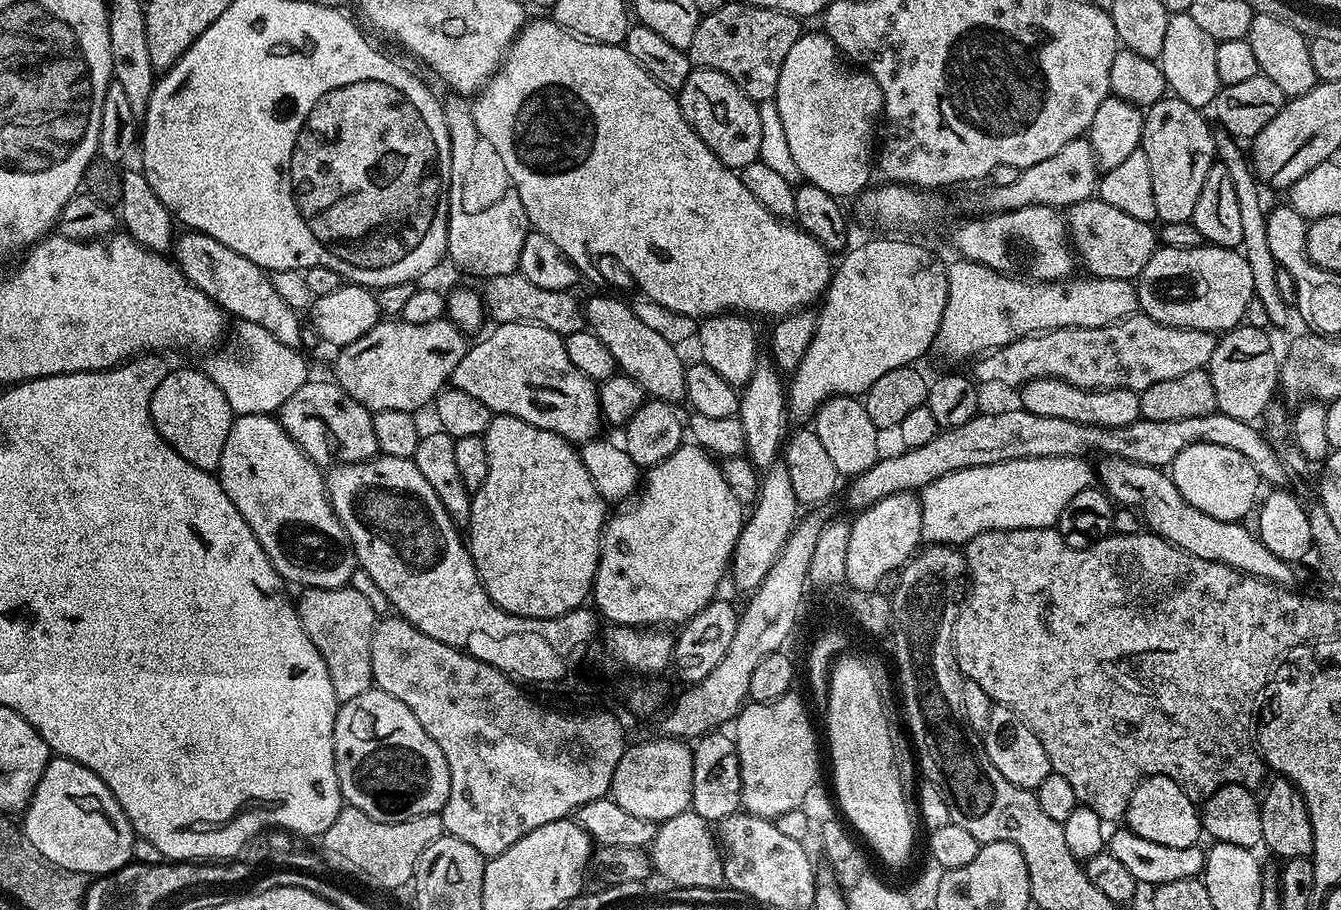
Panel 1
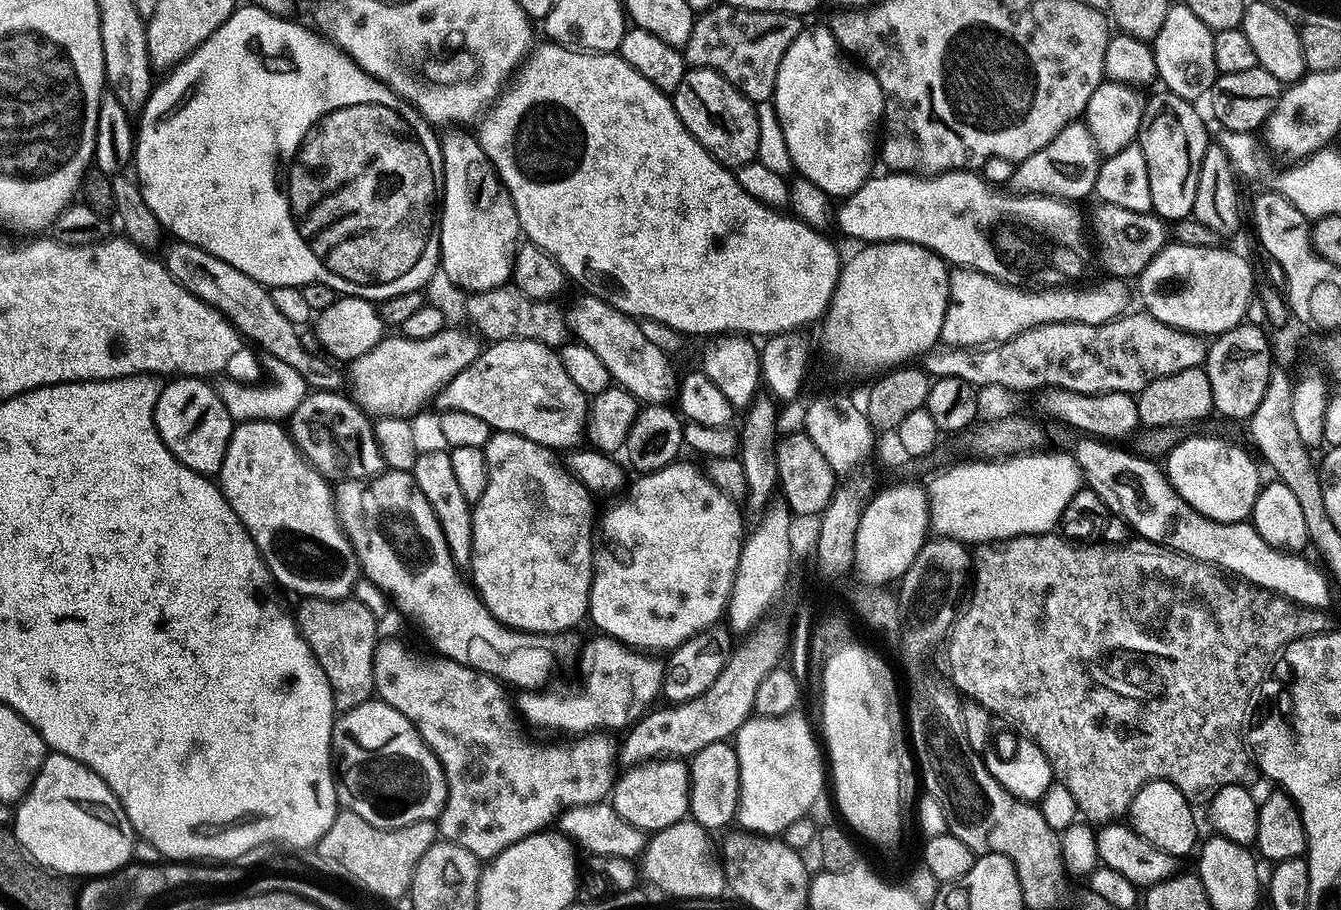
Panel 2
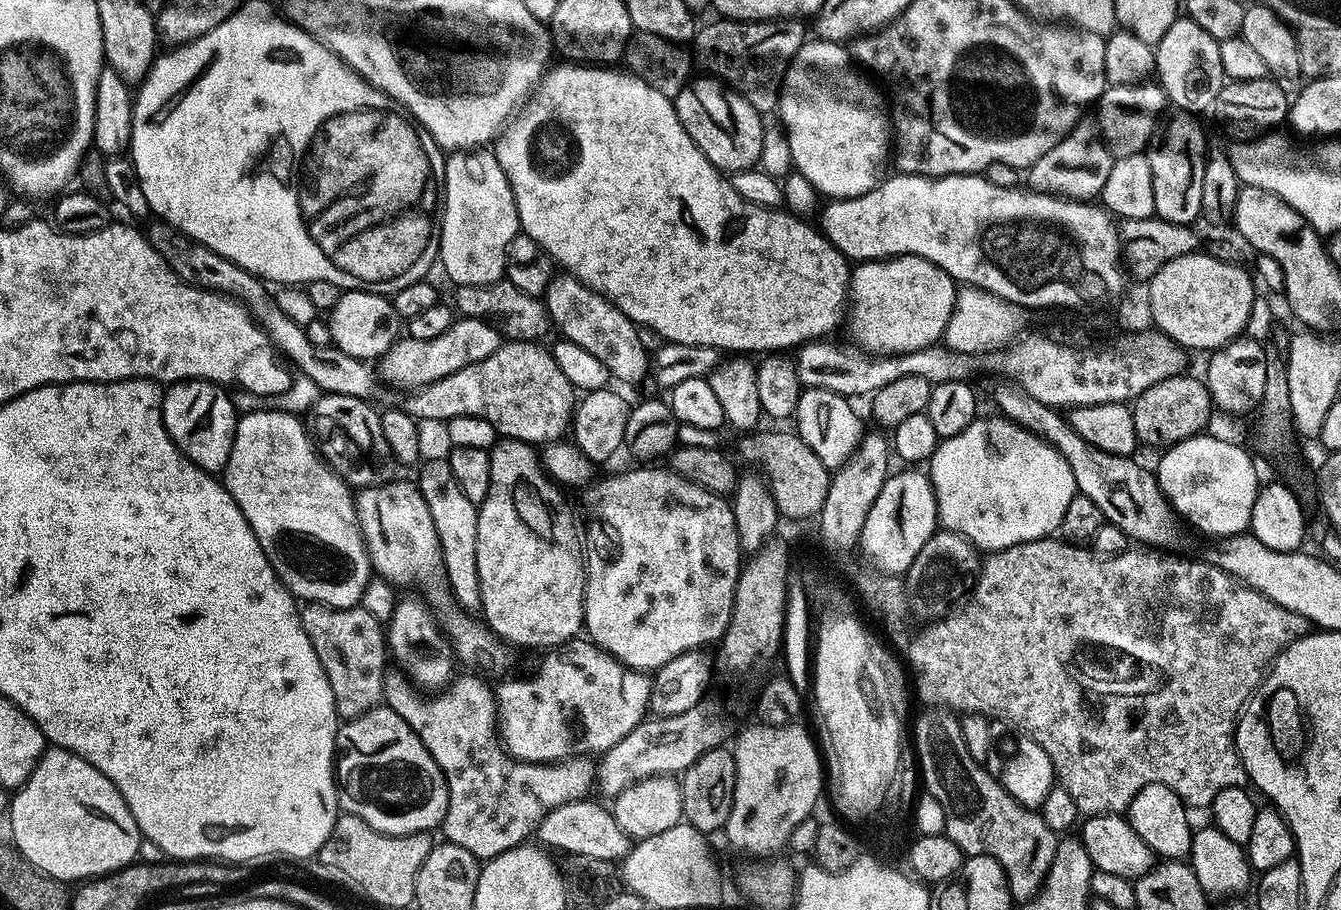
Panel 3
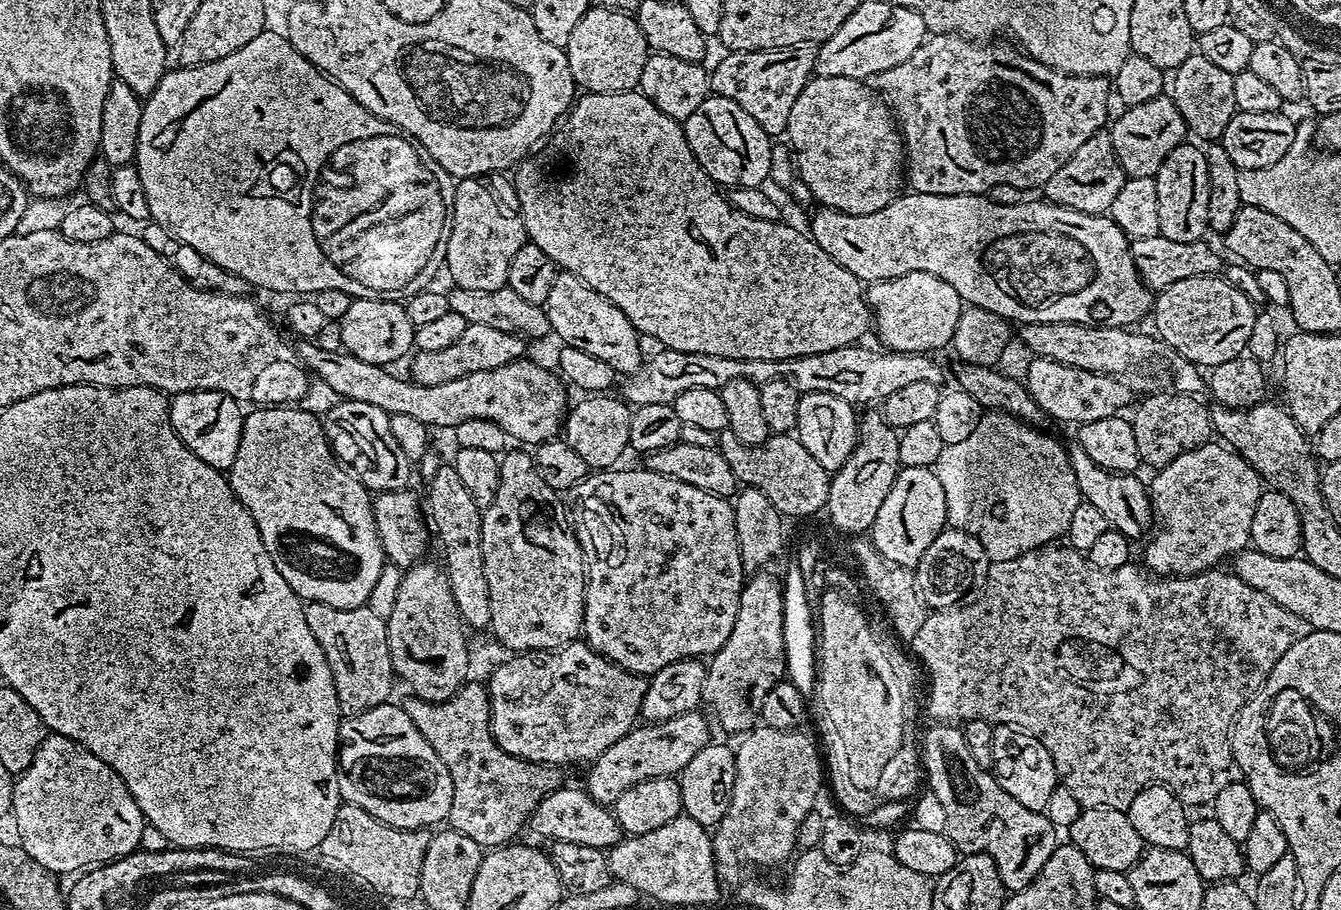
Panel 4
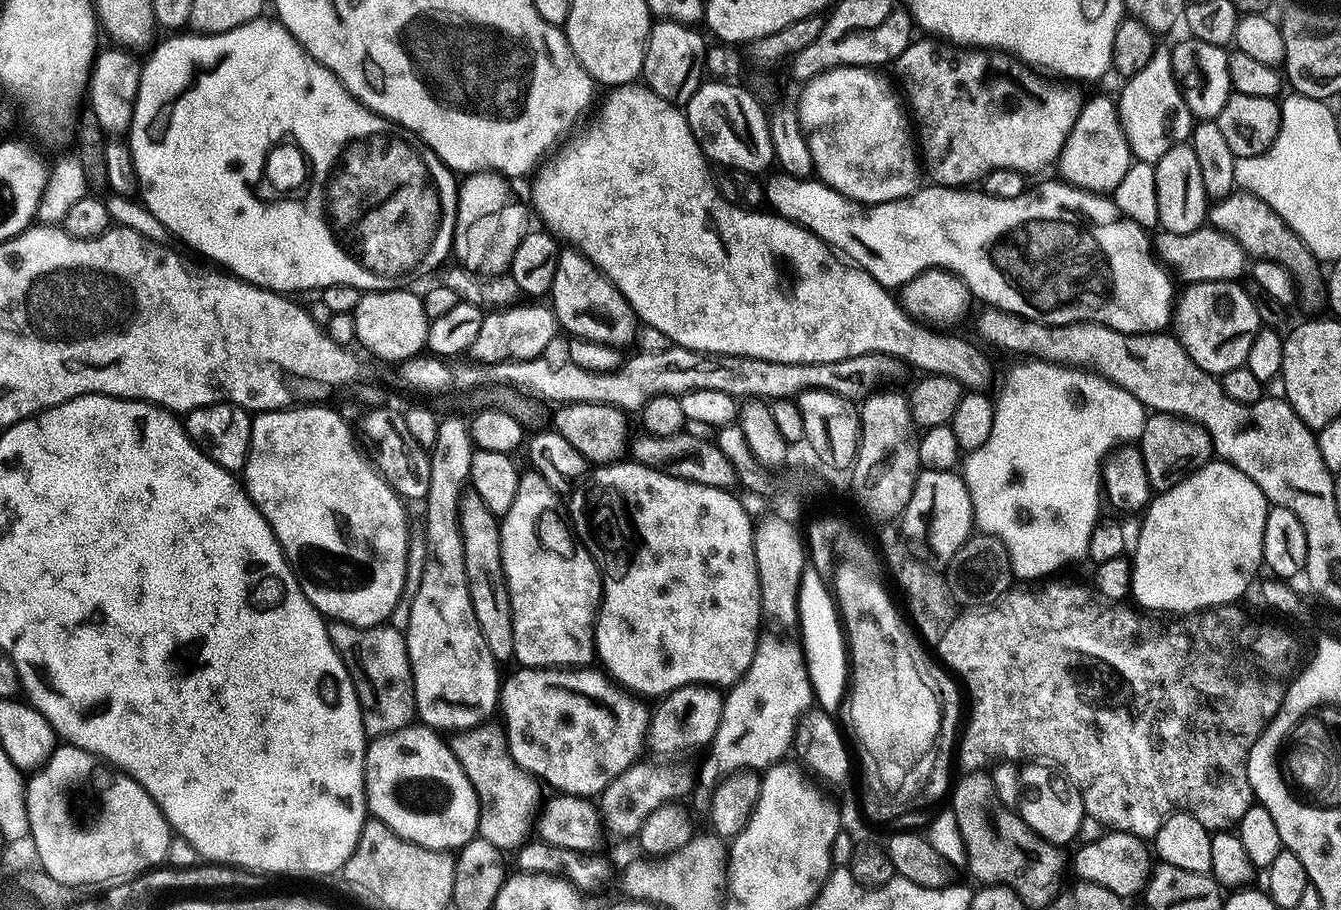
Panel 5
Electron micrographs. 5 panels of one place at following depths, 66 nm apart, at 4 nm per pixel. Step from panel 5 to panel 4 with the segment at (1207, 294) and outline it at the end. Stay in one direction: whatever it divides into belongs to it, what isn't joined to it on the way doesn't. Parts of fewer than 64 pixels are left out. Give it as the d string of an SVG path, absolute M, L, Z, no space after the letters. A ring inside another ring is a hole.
M1195 274L1196 276L1180 276L1172 280L1160 296L1154 300L1154 316L1156 312L1155 331L1161 340L1173 348L1187 363L1193 366L1208 364L1215 366L1226 362L1231 356L1237 355L1247 345L1250 334L1254 330L1257 309L1252 309L1252 300L1236 284L1223 280L1220 274Z

